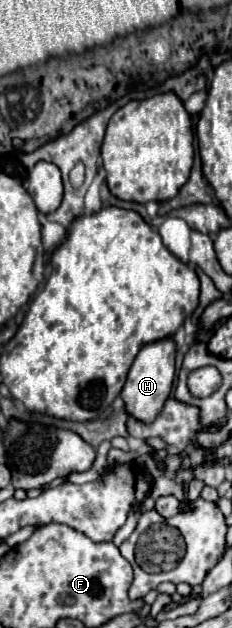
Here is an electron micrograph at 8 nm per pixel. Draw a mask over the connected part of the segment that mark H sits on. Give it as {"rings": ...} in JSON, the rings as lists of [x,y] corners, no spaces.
{"rings":[[[173,339],[155,341],[155,343],[141,347],[141,351],[137,353],[137,357],[129,369],[125,387],[121,391],[121,399],[125,403],[127,415],[141,423],[153,423],[171,393],[173,375],[175,375],[175,343],[173,343]]]}

